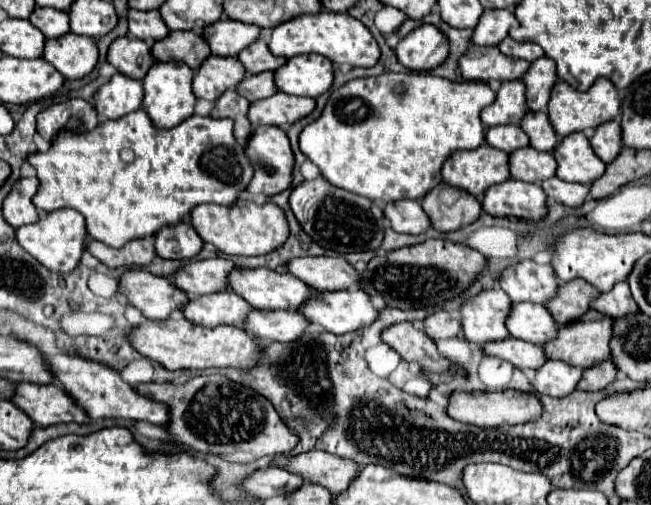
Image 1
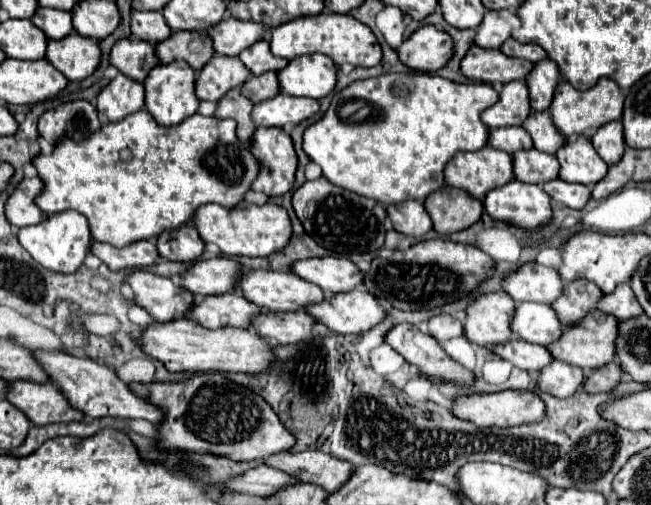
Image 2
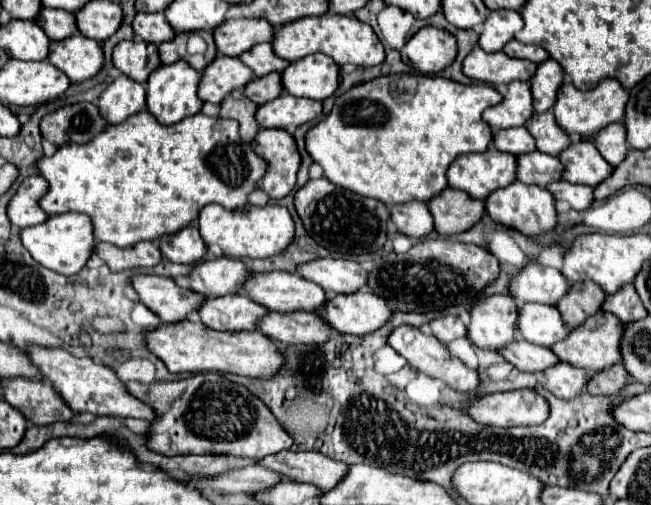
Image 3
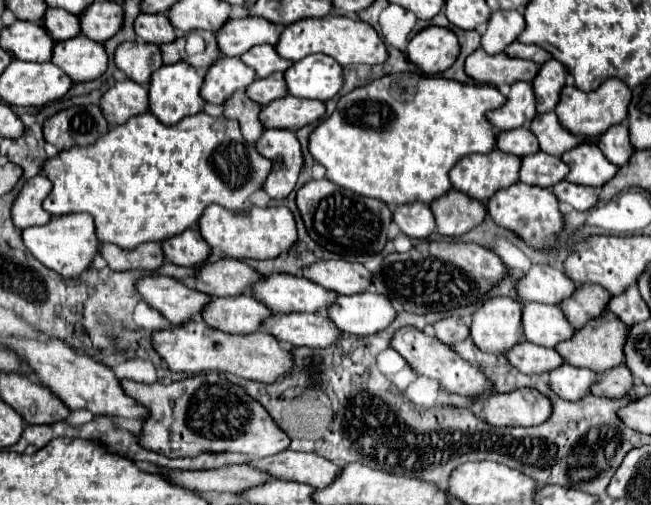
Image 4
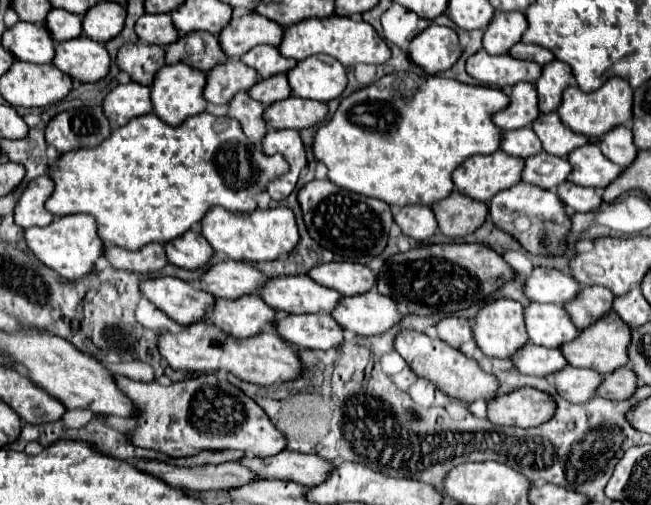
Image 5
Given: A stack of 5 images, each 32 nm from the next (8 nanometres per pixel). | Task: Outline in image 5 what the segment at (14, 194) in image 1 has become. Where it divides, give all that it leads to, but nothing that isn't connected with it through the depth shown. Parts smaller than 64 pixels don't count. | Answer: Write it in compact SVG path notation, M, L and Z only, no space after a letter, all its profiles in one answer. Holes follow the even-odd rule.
M40 176L28 184L18 206L14 208L14 220L18 226L48 226L54 220L54 214L50 214L44 206L50 198L50 190L54 190L54 182L50 180L50 176Z

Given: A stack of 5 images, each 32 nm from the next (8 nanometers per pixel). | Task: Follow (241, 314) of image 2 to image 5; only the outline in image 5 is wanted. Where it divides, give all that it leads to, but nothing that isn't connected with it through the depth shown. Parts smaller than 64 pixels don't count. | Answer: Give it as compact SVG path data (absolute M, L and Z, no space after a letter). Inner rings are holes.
M252 294L238 300L216 300L208 320L236 338L252 338L266 328L274 328L276 316L276 308L268 306L258 294Z

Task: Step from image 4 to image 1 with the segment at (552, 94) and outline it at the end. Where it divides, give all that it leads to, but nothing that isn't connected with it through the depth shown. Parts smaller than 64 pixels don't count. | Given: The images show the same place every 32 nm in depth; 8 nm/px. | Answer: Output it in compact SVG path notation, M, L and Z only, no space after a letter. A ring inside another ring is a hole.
M550 58L534 60L530 64L530 70L526 72L526 78L522 80L526 84L526 98L530 110L546 110L550 102L550 92L558 82L556 64Z

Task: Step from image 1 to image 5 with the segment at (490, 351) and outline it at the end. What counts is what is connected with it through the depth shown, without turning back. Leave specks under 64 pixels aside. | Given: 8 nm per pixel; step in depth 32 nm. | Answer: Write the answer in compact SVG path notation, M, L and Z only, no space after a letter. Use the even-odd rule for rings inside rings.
M526 344L518 356L512 358L512 364L528 376L552 376L558 370L566 368L566 358L562 356L560 350L546 350L544 346L534 346Z

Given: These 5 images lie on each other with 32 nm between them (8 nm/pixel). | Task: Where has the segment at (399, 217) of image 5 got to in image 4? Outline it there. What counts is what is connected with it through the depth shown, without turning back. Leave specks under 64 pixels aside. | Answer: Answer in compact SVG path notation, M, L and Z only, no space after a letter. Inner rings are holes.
M414 202L414 206L398 206L392 218L406 236L416 240L426 240L436 230L434 214L430 206L422 206L422 202Z

